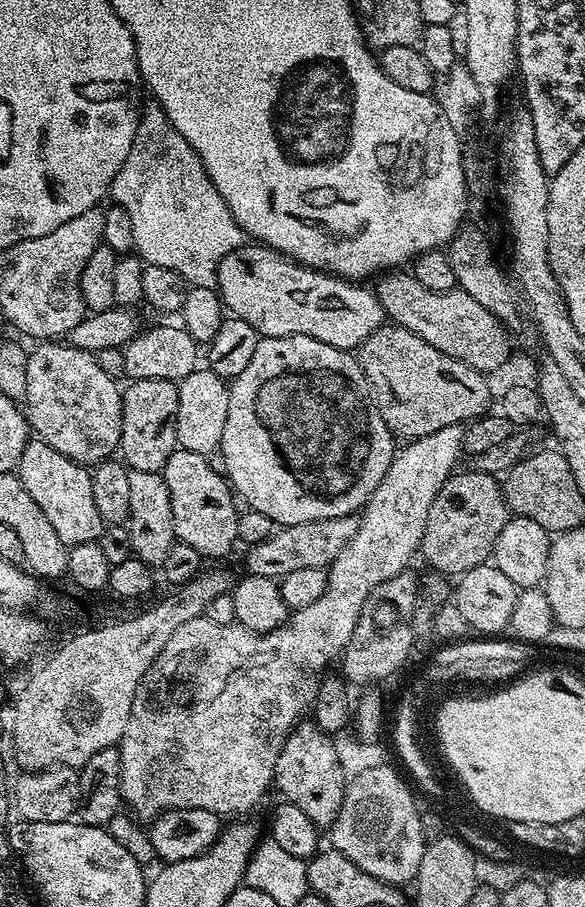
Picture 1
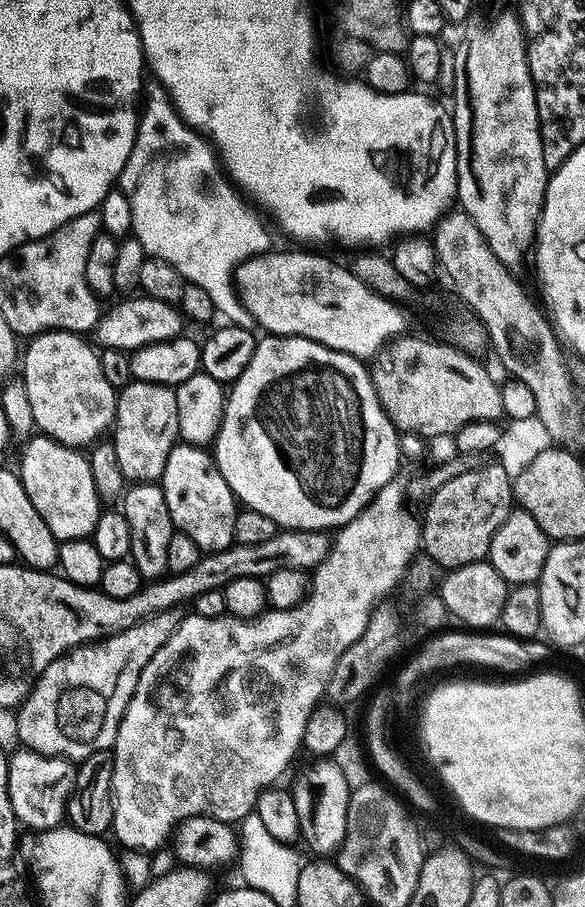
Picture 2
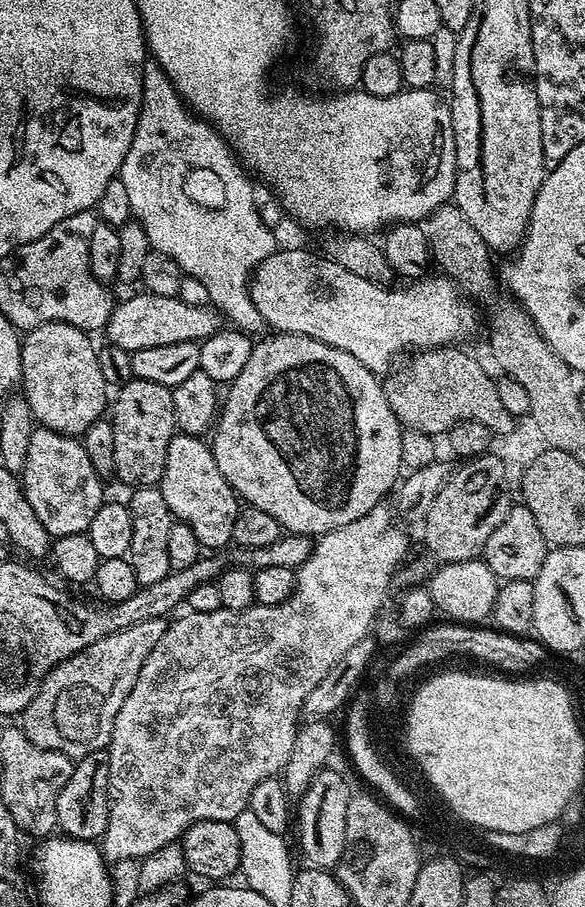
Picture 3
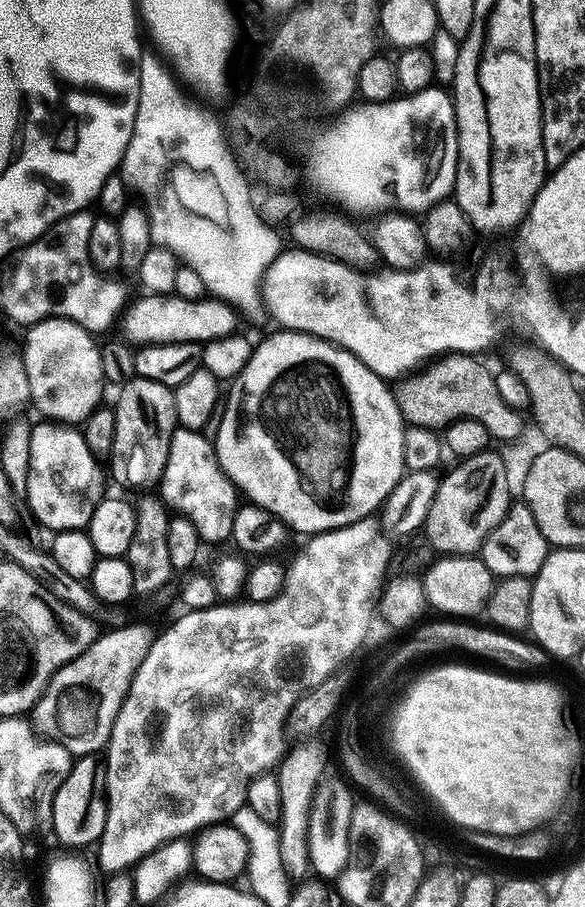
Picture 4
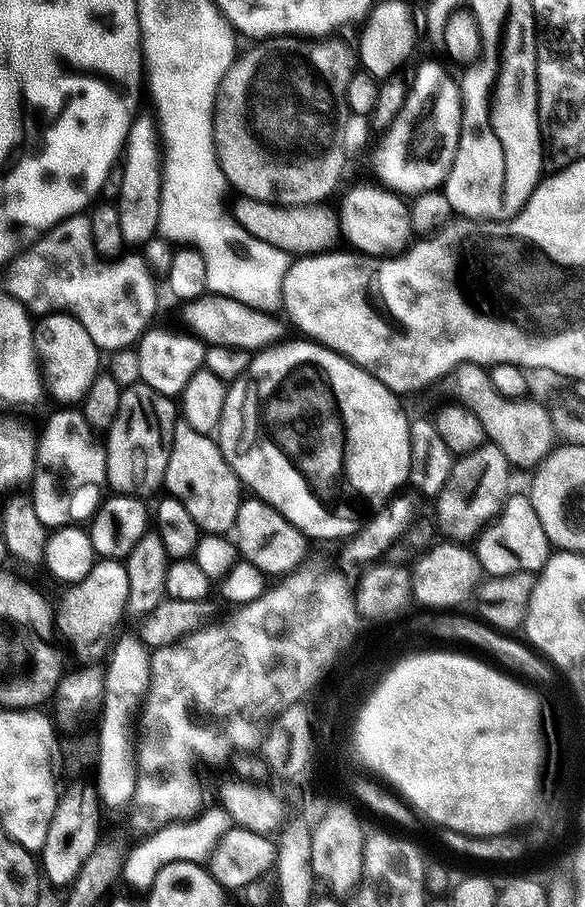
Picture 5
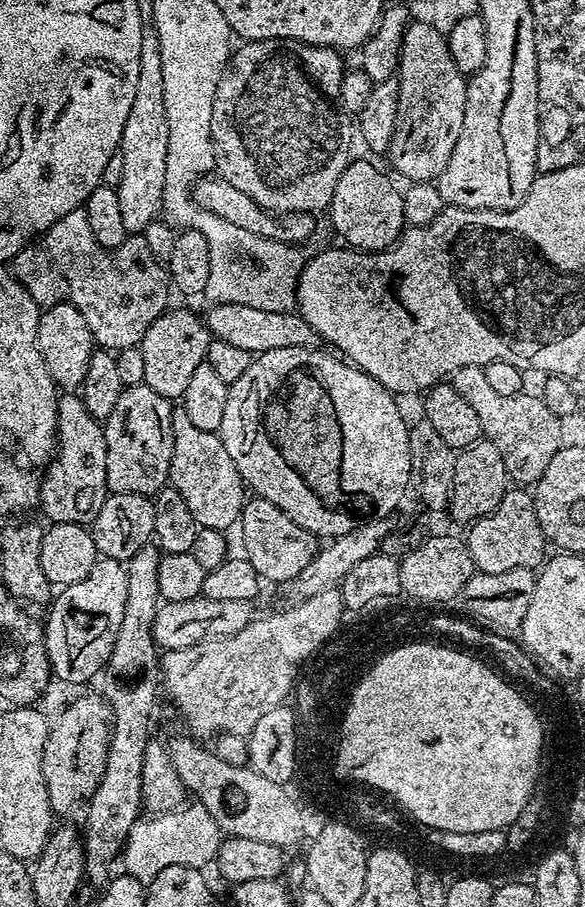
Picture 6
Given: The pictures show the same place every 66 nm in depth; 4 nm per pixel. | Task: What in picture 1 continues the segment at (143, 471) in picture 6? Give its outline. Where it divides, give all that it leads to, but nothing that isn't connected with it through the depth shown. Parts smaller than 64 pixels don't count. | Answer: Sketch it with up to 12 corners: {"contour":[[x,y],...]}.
{"contour":[[177,381],[123,389],[119,455],[163,473],[176,451]]}

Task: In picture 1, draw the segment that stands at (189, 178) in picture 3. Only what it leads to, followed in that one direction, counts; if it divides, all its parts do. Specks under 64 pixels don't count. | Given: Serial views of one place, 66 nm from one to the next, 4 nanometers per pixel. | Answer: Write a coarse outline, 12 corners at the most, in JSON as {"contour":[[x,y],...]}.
{"contour":[[140,113],[111,199],[183,280],[245,243],[190,142]]}

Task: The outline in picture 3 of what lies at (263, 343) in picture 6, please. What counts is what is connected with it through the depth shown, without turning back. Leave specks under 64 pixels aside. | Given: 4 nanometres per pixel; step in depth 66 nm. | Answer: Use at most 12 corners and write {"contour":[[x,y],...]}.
{"contour":[[143,290],[113,307],[107,343],[134,353],[221,331],[215,307]]}

